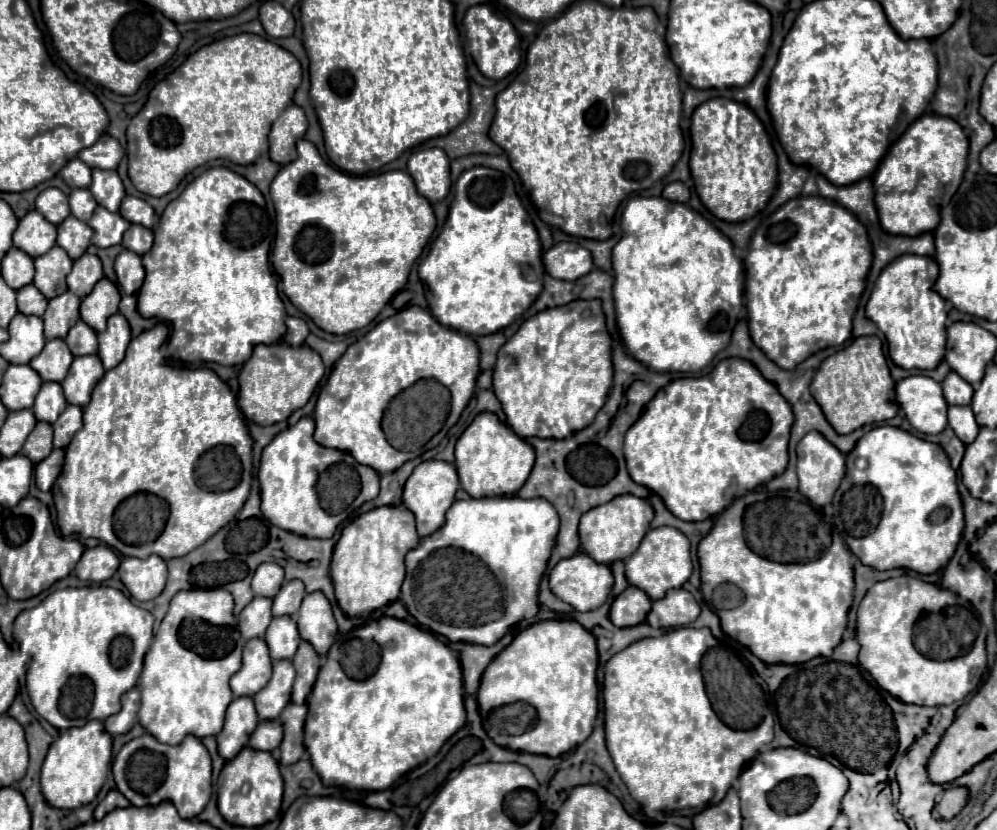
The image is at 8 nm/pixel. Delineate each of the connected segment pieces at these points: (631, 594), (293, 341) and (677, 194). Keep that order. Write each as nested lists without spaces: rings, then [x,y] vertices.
[[[629,586],[613,600],[609,616],[611,616],[611,622],[619,628],[637,626],[637,624],[645,622],[649,608],[651,608],[649,596],[645,596],[645,592],[641,592],[641,588]]]
[[[289,316],[287,318],[287,334],[285,334],[285,342],[291,346],[301,346],[305,342],[309,334],[309,326],[303,318],[297,316]]]
[[[671,182],[663,188],[663,198],[687,204],[689,202],[689,188],[683,182]]]

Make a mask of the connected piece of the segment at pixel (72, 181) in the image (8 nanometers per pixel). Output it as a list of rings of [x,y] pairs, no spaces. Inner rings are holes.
[[[73,158],[65,168],[61,168],[59,176],[71,186],[71,188],[87,188],[91,182],[91,168],[87,164],[81,164],[81,160]]]

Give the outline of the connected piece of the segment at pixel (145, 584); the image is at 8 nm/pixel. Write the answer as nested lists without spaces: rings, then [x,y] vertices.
[[[149,556],[147,560],[123,558],[119,576],[135,600],[153,600],[165,588],[167,566],[159,556]]]

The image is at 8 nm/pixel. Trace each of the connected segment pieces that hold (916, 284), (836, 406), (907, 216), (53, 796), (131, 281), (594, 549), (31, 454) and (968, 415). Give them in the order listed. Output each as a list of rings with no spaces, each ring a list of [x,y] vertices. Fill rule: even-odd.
[[[899,256],[885,266],[869,296],[865,314],[887,336],[889,356],[901,368],[931,370],[945,354],[945,300],[933,290],[939,276],[937,262],[929,256]]]
[[[877,336],[855,338],[849,346],[831,354],[821,362],[811,382],[813,398],[819,402],[825,418],[839,434],[849,434],[865,424],[893,418],[899,410],[893,392],[895,382],[883,354],[883,342]]]
[[[923,114],[889,148],[885,160],[873,176],[875,206],[883,230],[899,236],[919,236],[933,232],[939,212],[957,192],[967,166],[969,140],[963,128],[939,114]]]
[[[91,720],[89,724],[81,728],[67,728],[61,730],[59,738],[49,746],[49,752],[45,756],[45,762],[41,766],[41,792],[45,800],[55,808],[79,808],[95,800],[97,792],[101,790],[107,774],[111,768],[111,736],[105,732],[105,726],[101,720]]]
[[[123,250],[117,256],[115,272],[125,294],[135,294],[145,280],[145,268],[141,264],[141,256],[137,256],[131,250]]]
[[[633,494],[617,496],[611,502],[591,508],[581,516],[581,524],[579,524],[581,548],[587,550],[587,554],[601,564],[611,564],[615,560],[629,558],[641,544],[645,532],[649,530],[651,520],[653,520],[653,508],[647,500],[641,500]]]
[[[37,422],[35,430],[27,436],[21,454],[27,456],[29,460],[33,460],[33,464],[37,464],[45,456],[49,456],[51,450],[53,450],[53,428],[51,428],[51,424]]]
[[[949,406],[949,426],[963,444],[971,444],[979,432],[973,410],[969,406]]]

